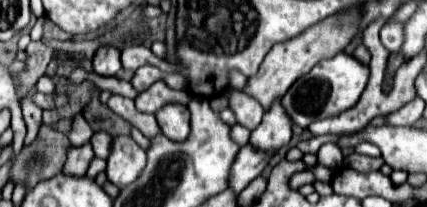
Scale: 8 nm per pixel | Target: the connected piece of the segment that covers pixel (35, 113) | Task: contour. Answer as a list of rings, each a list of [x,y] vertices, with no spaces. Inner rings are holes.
[[[34,86],[21,101],[22,114],[27,125],[24,145],[29,145],[35,140],[42,124],[42,109],[31,102],[31,96],[35,93],[37,93],[37,90]]]

